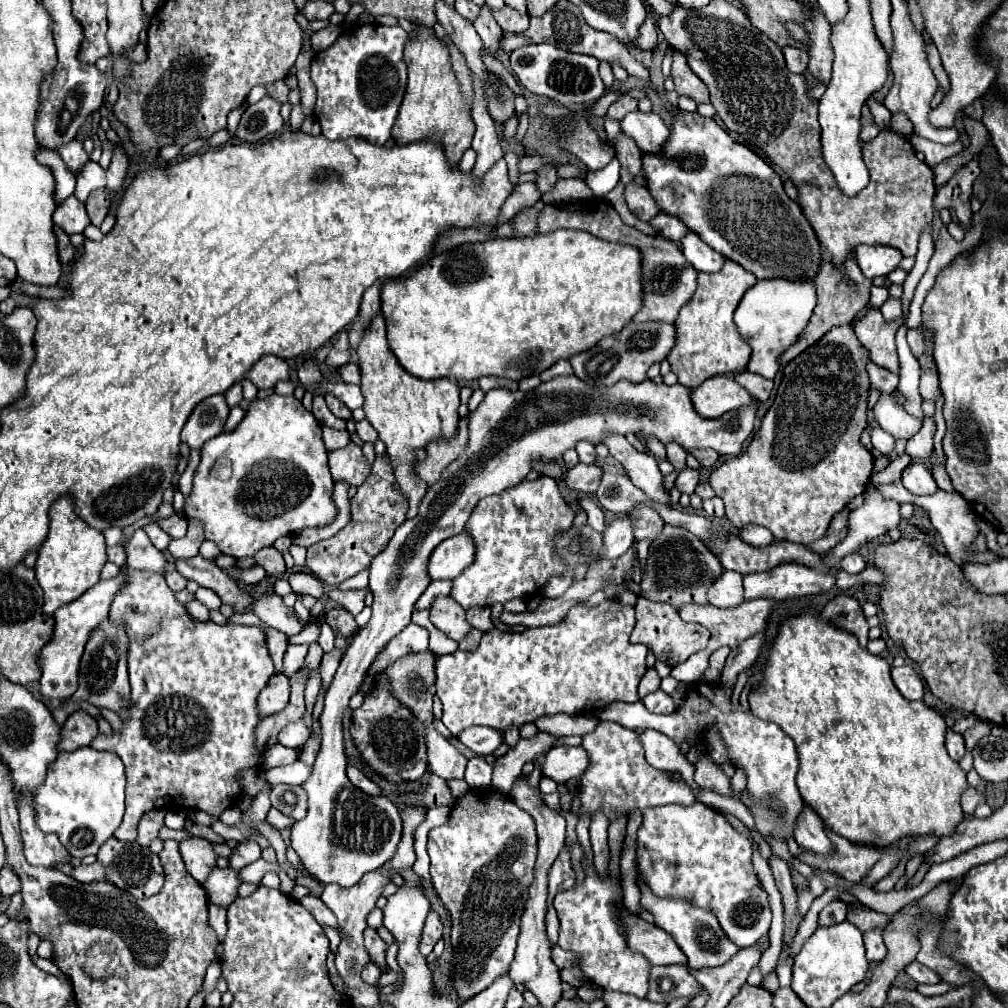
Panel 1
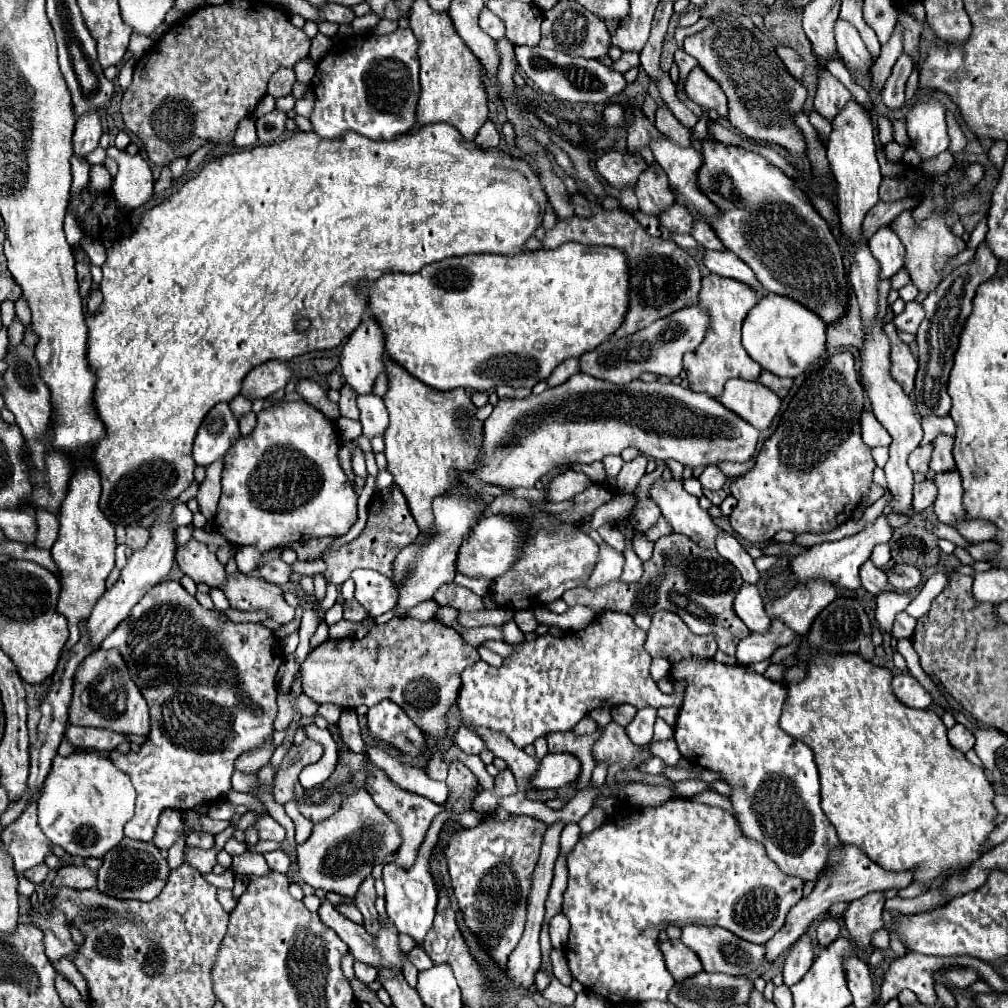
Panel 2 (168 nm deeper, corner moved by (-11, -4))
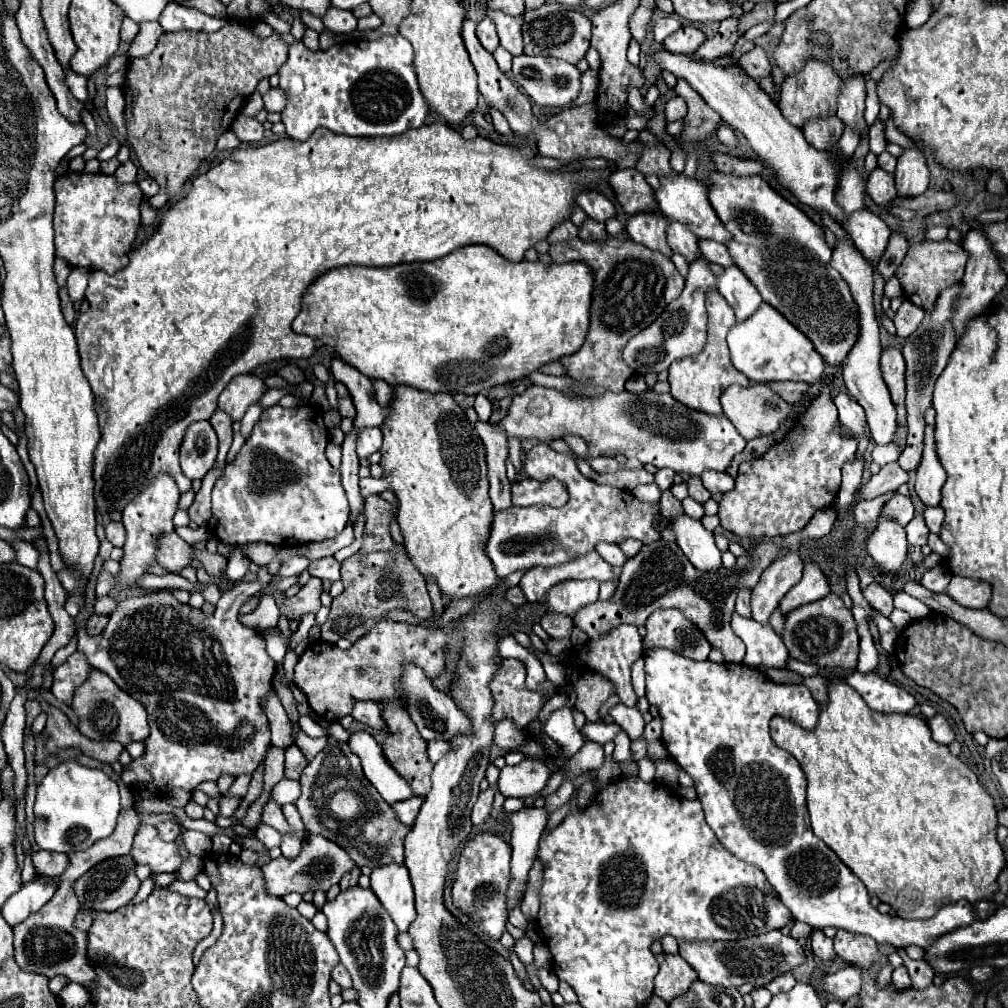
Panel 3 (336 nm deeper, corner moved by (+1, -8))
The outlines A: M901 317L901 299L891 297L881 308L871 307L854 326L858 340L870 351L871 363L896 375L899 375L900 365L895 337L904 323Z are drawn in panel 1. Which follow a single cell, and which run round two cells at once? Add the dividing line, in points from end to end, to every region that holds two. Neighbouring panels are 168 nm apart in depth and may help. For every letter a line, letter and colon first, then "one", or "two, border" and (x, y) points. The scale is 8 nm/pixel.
A: two, border (879, 308), (879, 311), (887, 321), (897, 317), (900, 318)

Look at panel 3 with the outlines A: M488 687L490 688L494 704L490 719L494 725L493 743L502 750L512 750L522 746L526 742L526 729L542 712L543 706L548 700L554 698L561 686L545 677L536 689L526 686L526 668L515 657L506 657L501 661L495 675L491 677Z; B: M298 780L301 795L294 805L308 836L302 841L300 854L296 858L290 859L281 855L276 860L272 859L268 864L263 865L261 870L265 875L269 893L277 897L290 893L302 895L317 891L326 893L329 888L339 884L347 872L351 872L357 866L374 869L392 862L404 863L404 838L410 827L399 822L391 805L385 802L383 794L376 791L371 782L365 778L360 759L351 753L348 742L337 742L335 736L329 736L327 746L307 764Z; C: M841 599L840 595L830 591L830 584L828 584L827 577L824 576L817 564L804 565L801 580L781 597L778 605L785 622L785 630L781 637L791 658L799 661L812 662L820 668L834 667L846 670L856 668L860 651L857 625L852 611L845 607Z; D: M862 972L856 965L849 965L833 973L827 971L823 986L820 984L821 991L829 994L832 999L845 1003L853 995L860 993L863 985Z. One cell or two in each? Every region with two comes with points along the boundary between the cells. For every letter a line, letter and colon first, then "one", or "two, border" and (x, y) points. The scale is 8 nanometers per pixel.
A: two, border (494, 725), (508, 718), (516, 727), (524, 732)
B: two, border (308, 834), (319, 833), (338, 843), (357, 865)
C: two, border (830, 593), (797, 607), (784, 617)
D: one

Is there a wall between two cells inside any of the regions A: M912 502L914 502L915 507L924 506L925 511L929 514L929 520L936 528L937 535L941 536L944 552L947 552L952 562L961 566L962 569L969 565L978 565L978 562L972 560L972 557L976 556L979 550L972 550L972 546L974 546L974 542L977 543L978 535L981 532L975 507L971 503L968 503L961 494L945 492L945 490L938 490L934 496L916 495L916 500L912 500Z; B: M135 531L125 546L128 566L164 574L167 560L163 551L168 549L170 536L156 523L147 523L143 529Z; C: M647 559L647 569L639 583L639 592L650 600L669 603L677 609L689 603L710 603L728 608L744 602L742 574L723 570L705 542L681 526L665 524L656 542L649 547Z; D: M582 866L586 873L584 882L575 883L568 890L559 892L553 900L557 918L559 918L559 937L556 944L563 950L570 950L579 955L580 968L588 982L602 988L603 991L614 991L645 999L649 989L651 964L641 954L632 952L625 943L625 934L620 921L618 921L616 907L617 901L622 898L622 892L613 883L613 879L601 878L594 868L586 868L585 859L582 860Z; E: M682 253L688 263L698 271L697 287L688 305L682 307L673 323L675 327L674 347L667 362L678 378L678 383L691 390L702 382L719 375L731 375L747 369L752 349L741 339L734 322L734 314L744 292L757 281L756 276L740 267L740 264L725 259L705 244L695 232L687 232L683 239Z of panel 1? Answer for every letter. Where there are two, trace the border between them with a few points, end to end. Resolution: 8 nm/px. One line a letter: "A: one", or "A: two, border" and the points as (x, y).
A: one
B: two, border (143, 529), (147, 538), (162, 551)
C: two, border (725, 571), (707, 587), (706, 596), (708, 602)
D: one
E: two, border (725, 259), (722, 266), (716, 271), (698, 271)

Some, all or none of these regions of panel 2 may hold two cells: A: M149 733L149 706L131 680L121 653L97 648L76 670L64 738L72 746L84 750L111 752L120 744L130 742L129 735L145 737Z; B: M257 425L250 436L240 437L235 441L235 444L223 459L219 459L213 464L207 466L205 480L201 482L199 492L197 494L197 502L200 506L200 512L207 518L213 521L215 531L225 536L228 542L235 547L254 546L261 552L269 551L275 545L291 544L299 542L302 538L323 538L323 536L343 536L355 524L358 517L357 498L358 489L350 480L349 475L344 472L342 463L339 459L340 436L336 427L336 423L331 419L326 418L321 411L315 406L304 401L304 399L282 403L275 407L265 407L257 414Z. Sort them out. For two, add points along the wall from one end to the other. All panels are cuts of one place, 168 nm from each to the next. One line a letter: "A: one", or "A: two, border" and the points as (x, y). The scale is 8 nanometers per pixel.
A: two, border (68, 723), (103, 727), (128, 735)
B: two, border (223, 459), (221, 491), (213, 521)

